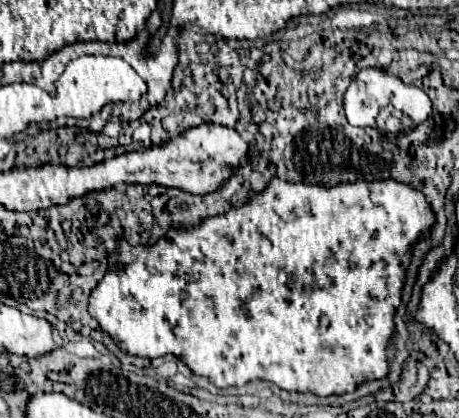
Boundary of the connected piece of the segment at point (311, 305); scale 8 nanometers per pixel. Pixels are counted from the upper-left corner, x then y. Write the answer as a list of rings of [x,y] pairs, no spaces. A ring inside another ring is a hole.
[[[271,179],[269,187],[259,193],[255,199],[251,199],[247,205],[243,205],[241,209],[231,209],[229,213],[223,213],[219,217],[209,217],[207,221],[203,221],[201,225],[197,227],[191,227],[191,229],[185,229],[185,231],[177,231],[177,229],[171,229],[169,233],[169,239],[163,239],[163,241],[157,241],[155,245],[147,245],[147,249],[139,249],[137,247],[131,247],[127,245],[127,241],[119,241],[119,253],[111,255],[109,261],[111,261],[111,271],[105,273],[103,281],[95,287],[95,291],[91,293],[89,297],[89,313],[91,317],[95,317],[101,325],[101,329],[105,333],[109,333],[113,339],[119,341],[121,349],[131,353],[131,355],[143,355],[143,357],[161,357],[161,355],[175,355],[175,357],[183,357],[183,361],[191,367],[191,371],[195,375],[203,375],[203,377],[209,377],[217,387],[229,387],[229,385],[235,385],[235,387],[241,387],[245,385],[247,381],[255,381],[255,379],[265,379],[265,381],[273,381],[277,383],[281,389],[287,389],[287,391],[313,391],[315,395],[321,395],[321,397],[327,397],[327,395],[333,395],[333,393],[347,393],[347,391],[353,391],[357,387],[357,383],[361,381],[371,381],[371,379],[381,379],[389,373],[389,367],[387,367],[387,345],[389,345],[389,339],[395,335],[395,323],[393,323],[393,315],[395,315],[395,309],[399,307],[401,303],[401,289],[403,289],[403,283],[405,283],[405,267],[409,265],[409,249],[411,245],[423,237],[427,233],[427,229],[435,223],[435,215],[431,213],[431,207],[427,205],[427,199],[423,197],[423,193],[415,193],[415,189],[411,189],[411,185],[399,185],[397,181],[375,181],[375,183],[363,183],[359,181],[359,185],[337,185],[335,189],[323,189],[321,185],[299,185],[299,183],[287,183],[287,181],[281,181],[281,179]]]

